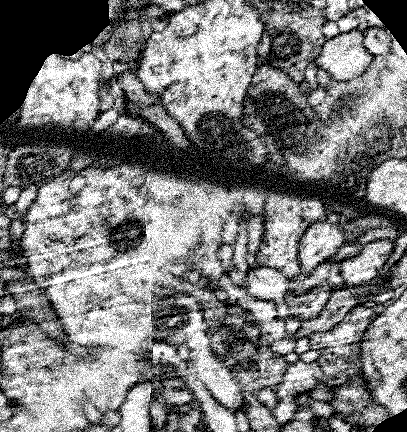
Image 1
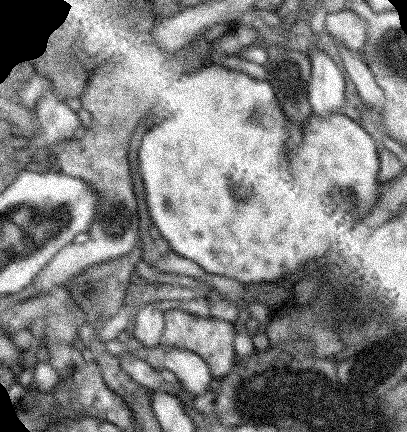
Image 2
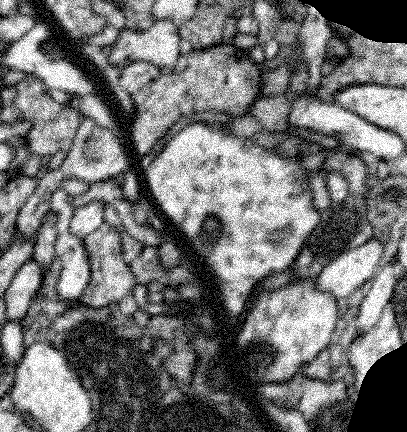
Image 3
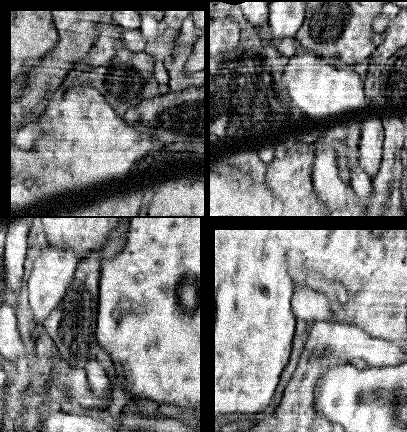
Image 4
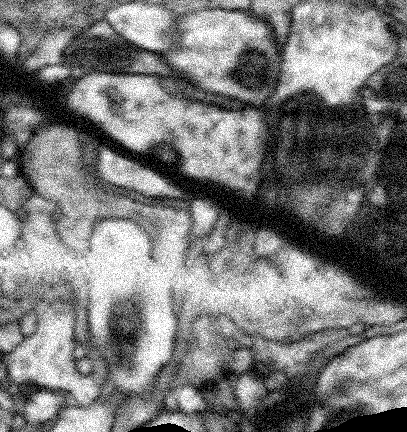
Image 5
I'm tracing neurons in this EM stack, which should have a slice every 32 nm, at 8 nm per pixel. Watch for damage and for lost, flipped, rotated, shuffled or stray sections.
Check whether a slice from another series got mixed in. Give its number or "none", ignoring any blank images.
none

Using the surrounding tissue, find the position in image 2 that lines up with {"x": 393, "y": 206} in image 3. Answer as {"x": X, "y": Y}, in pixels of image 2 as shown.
{"x": 299, "y": 26}

